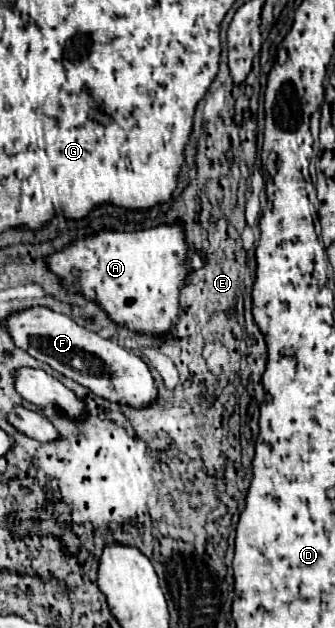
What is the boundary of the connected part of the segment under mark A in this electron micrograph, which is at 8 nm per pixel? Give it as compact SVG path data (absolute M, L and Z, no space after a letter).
M169 224L131 234L101 232L93 238L75 240L69 248L49 256L47 262L61 278L77 268L83 294L89 300L97 300L113 322L141 334L163 336L171 330L171 324L177 322L179 288L183 286L183 278L187 278L191 270L201 268L205 256L185 244L181 224Z

